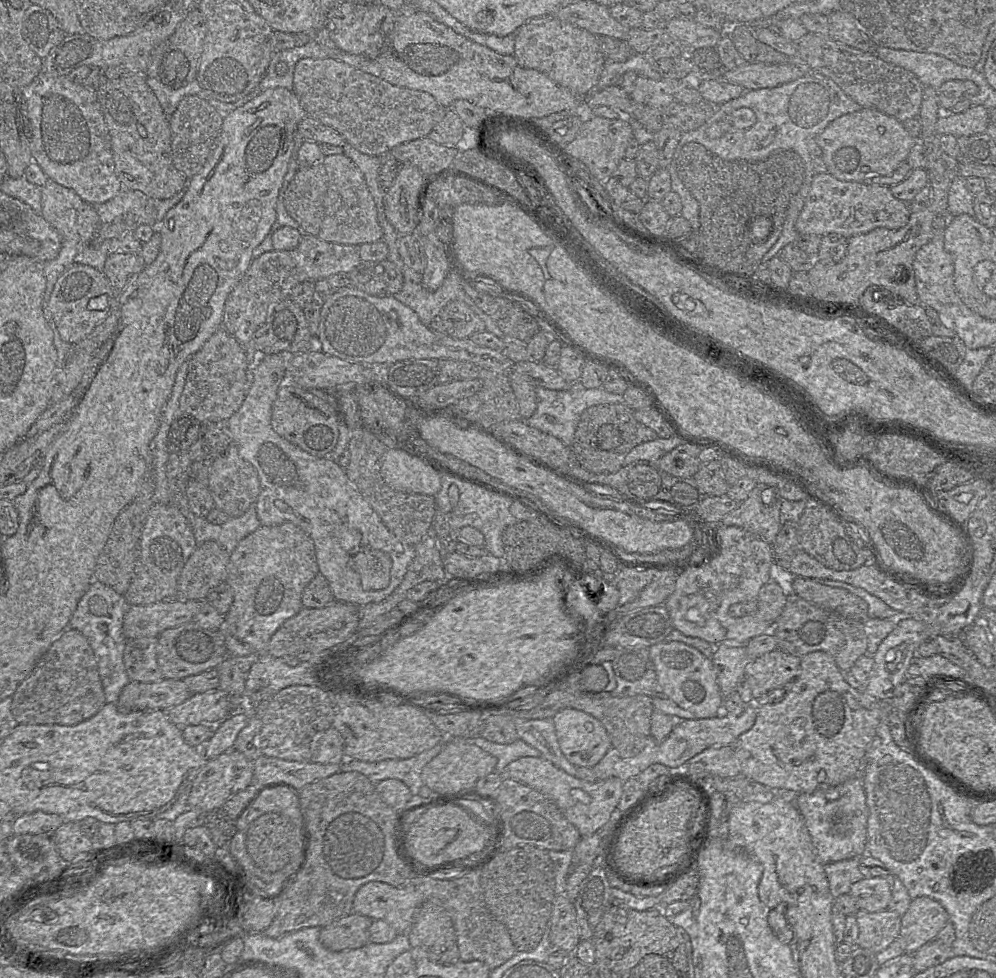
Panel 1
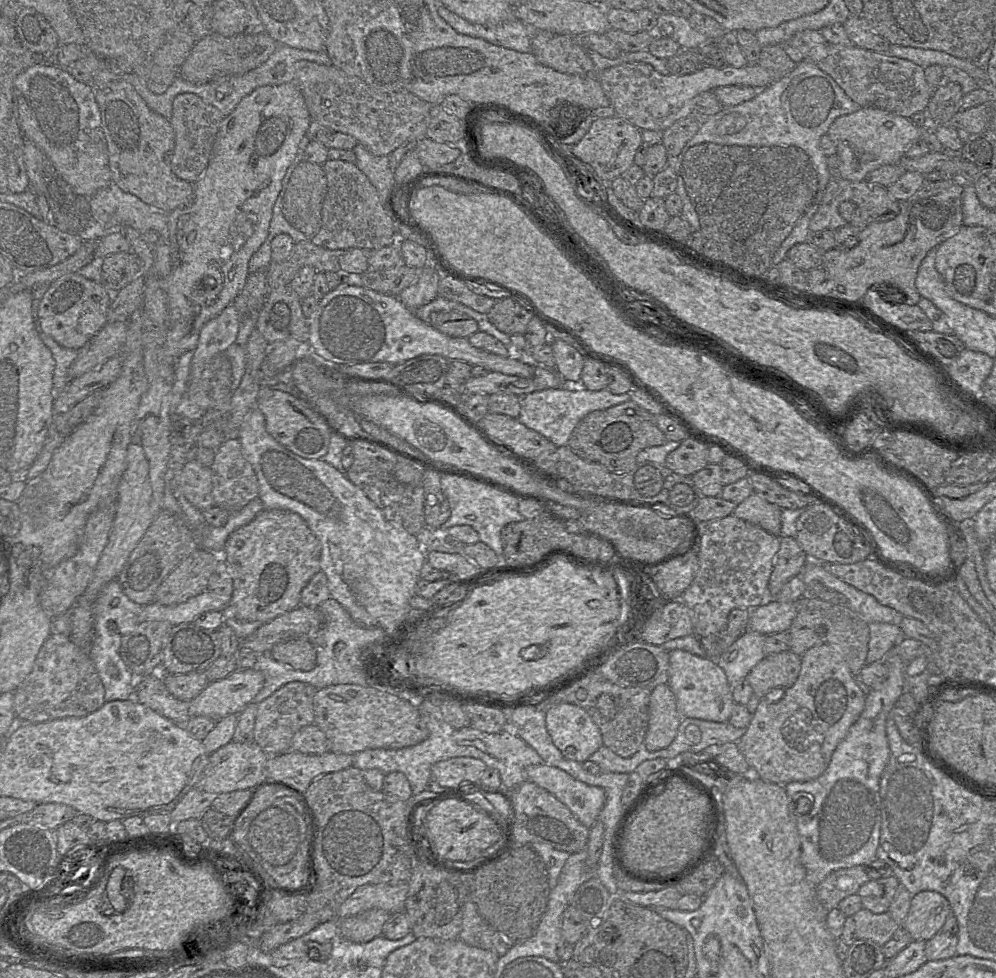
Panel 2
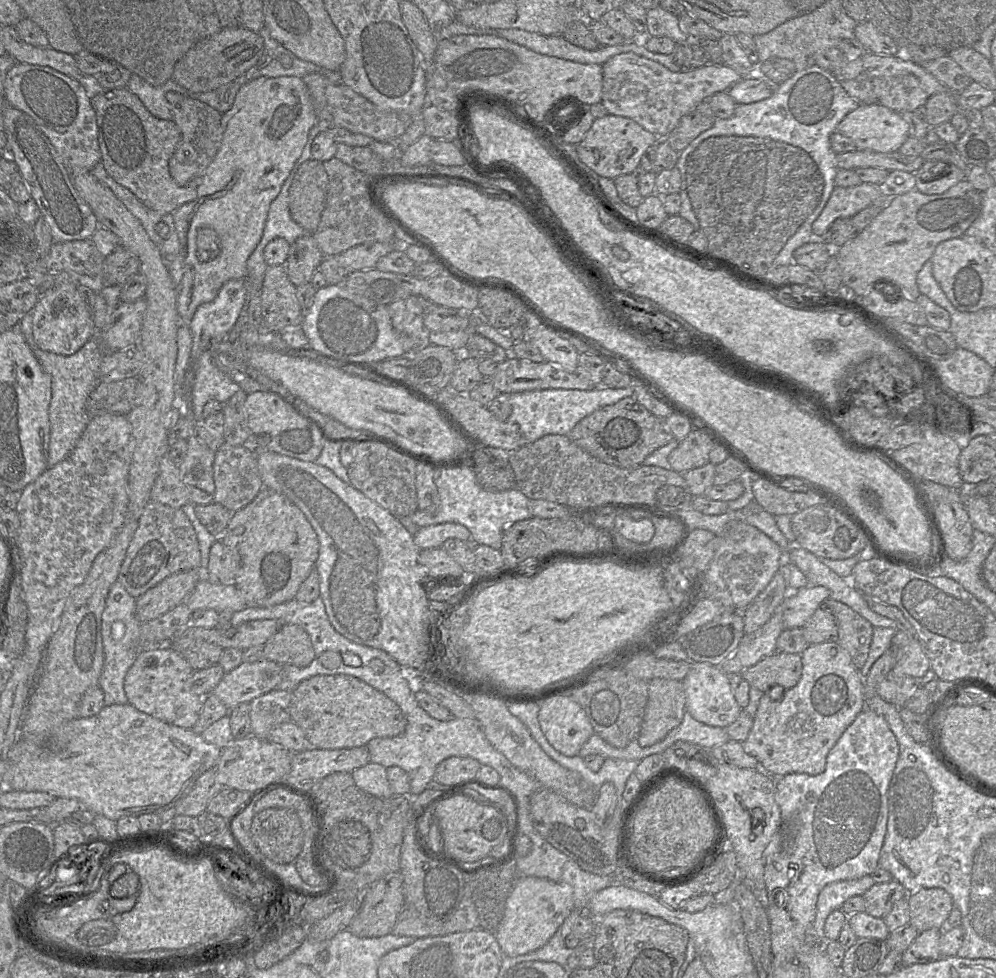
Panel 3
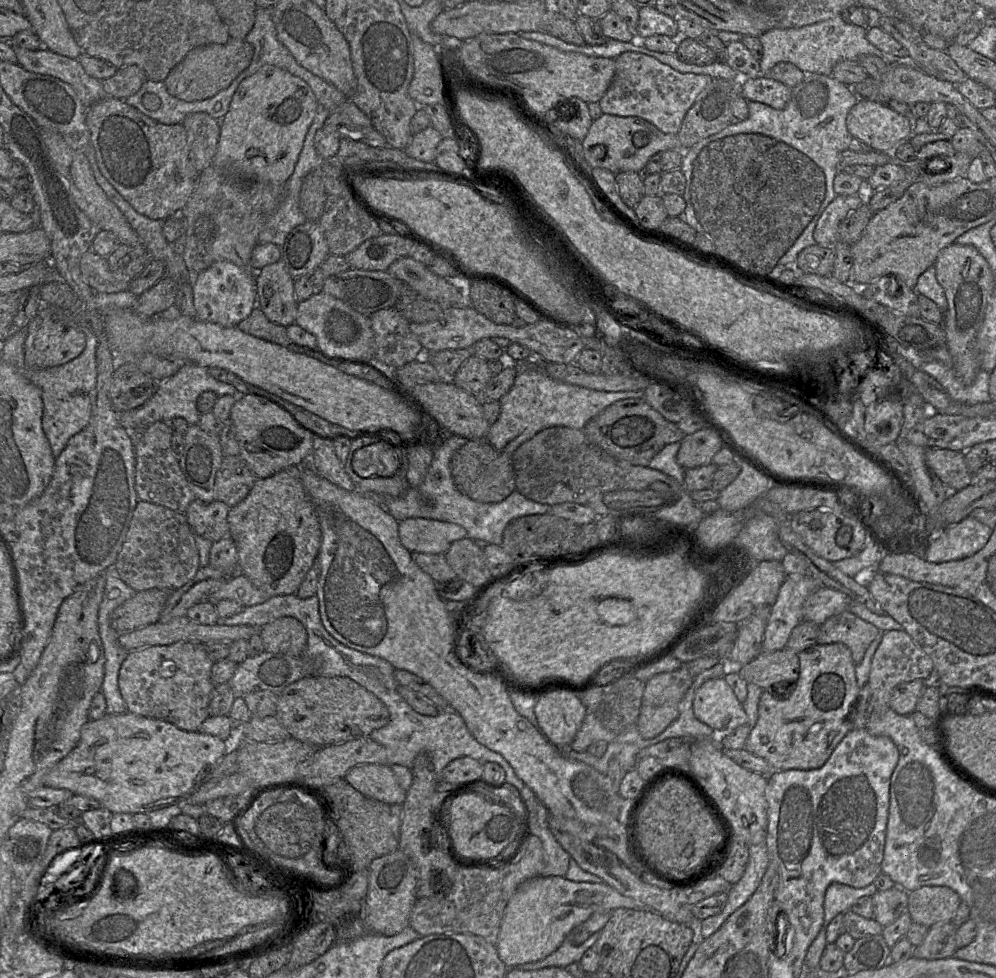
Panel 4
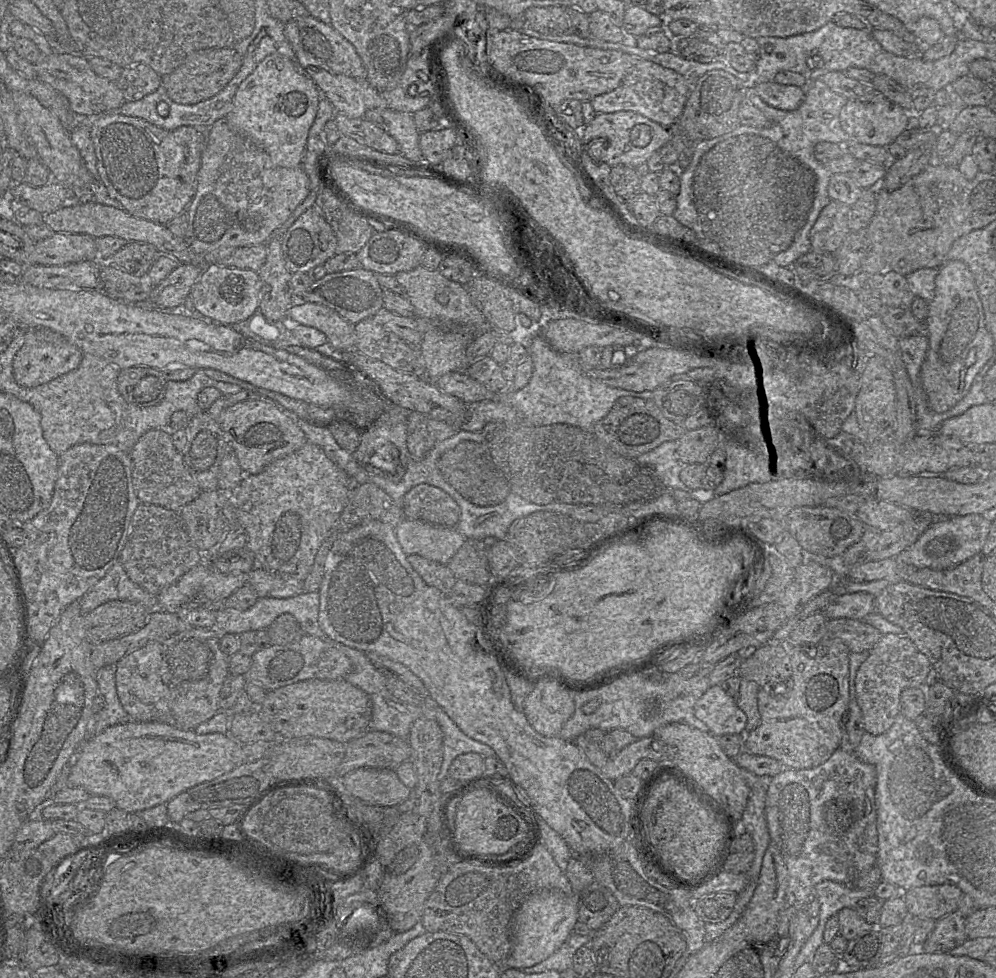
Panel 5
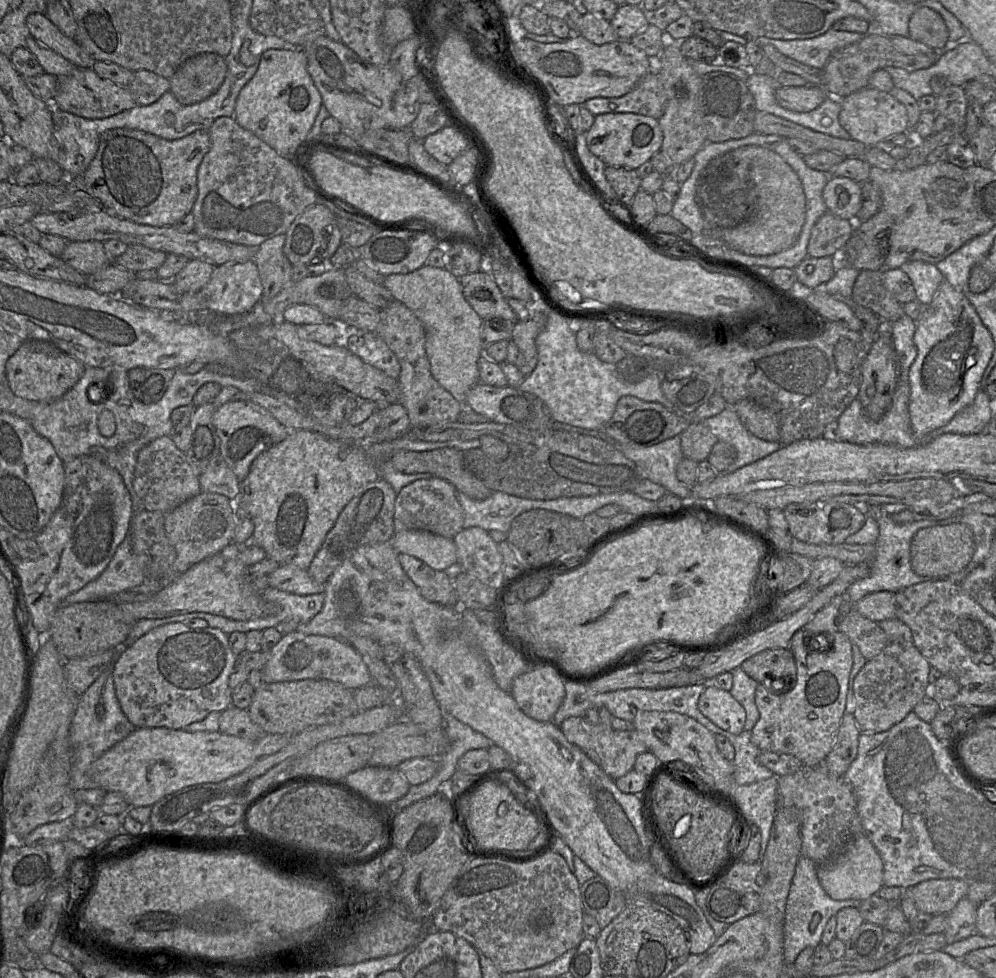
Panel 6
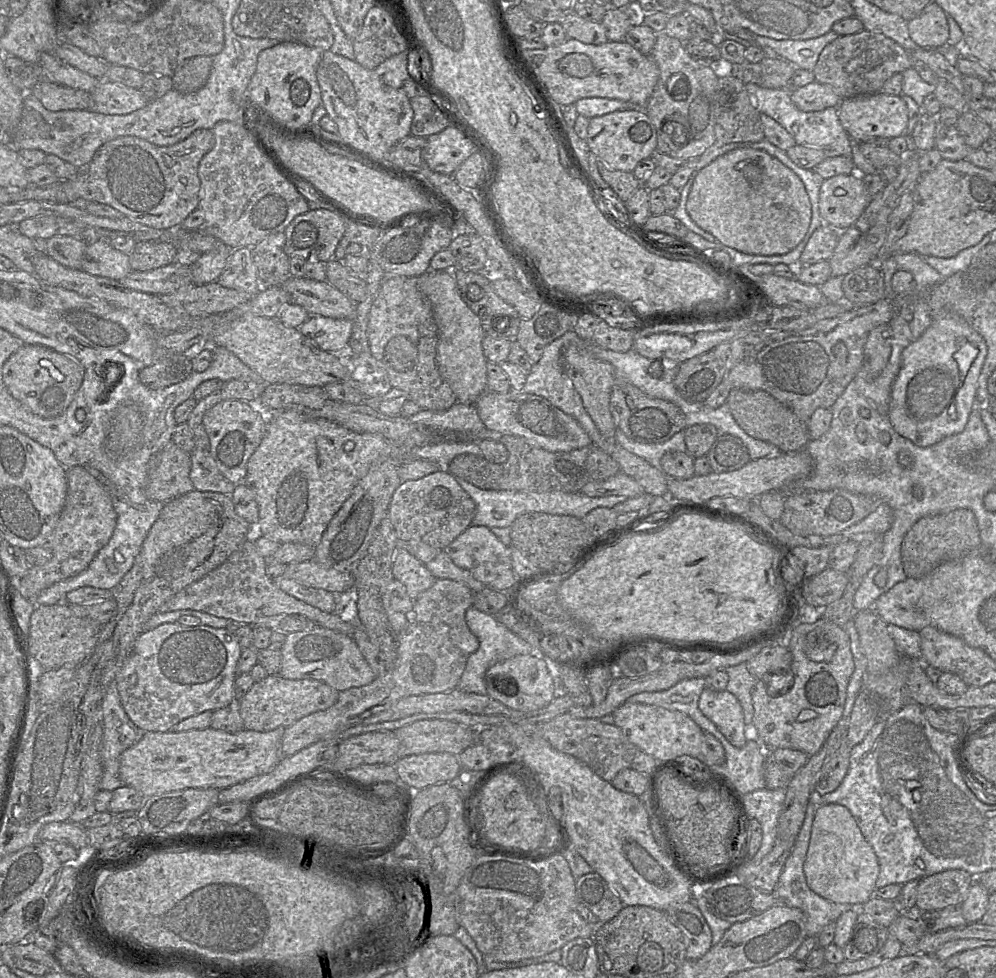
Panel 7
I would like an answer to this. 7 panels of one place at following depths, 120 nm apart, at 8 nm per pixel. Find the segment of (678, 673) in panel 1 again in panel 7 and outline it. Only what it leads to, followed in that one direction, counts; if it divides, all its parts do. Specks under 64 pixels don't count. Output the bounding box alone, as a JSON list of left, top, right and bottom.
[698,686,745,748]

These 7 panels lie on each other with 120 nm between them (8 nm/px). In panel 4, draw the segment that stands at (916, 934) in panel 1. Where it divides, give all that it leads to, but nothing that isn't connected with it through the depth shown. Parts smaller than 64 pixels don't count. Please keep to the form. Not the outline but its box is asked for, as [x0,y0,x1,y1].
[908,886,961,928]

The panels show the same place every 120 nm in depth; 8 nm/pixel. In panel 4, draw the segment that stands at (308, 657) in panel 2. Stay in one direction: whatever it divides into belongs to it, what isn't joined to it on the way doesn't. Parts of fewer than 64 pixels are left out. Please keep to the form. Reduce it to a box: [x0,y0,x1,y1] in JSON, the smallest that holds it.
[259,617,307,656]

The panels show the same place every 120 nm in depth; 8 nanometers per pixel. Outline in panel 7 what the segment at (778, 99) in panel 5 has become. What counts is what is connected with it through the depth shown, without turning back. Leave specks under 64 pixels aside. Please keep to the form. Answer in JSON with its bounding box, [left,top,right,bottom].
[790,81,842,111]

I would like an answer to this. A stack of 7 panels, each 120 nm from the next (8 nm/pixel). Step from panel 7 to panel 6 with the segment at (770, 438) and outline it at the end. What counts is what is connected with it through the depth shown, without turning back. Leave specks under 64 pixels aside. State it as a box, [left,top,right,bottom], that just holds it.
[728,400,779,442]

